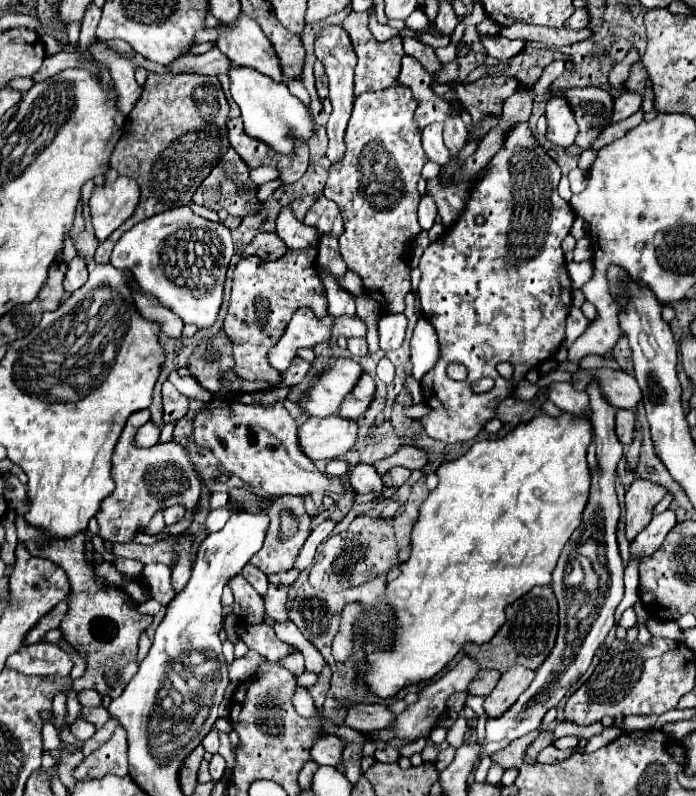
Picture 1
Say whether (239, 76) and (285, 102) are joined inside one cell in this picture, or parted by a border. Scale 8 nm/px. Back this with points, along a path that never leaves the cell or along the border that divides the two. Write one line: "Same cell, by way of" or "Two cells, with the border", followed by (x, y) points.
Same cell, by way of (262, 94)

